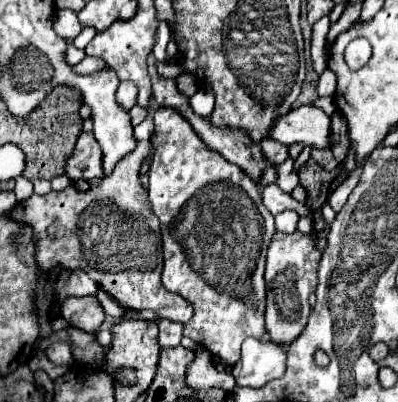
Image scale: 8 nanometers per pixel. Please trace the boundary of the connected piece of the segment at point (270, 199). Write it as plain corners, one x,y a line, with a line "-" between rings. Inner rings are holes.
275,183
273,185
267,185
263,189
263,203
267,205
267,209
277,215
277,213
283,213
285,209
293,209
299,213
299,217
307,217
309,215
309,209
305,205
301,205
299,201
295,201
291,195
283,193

